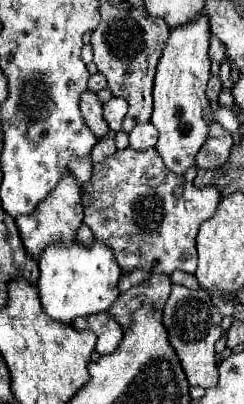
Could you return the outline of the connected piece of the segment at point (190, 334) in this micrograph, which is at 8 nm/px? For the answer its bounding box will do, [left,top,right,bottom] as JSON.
[162,286,222,388]

